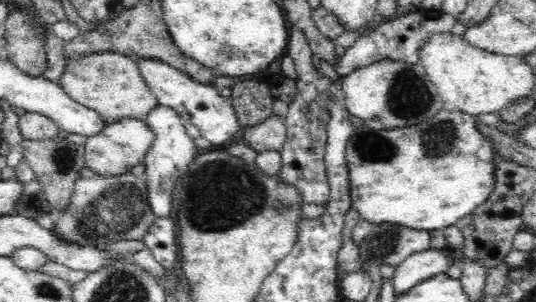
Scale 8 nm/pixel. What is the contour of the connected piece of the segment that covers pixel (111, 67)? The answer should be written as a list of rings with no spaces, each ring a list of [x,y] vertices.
[[[101,52],[74,56],[70,62],[66,60],[64,74],[60,76],[58,84],[62,85],[66,94],[76,103],[91,108],[107,123],[124,120],[133,116],[138,120],[145,120],[152,108],[159,102],[148,88],[146,81],[139,73],[140,67],[131,57],[115,53]]]

